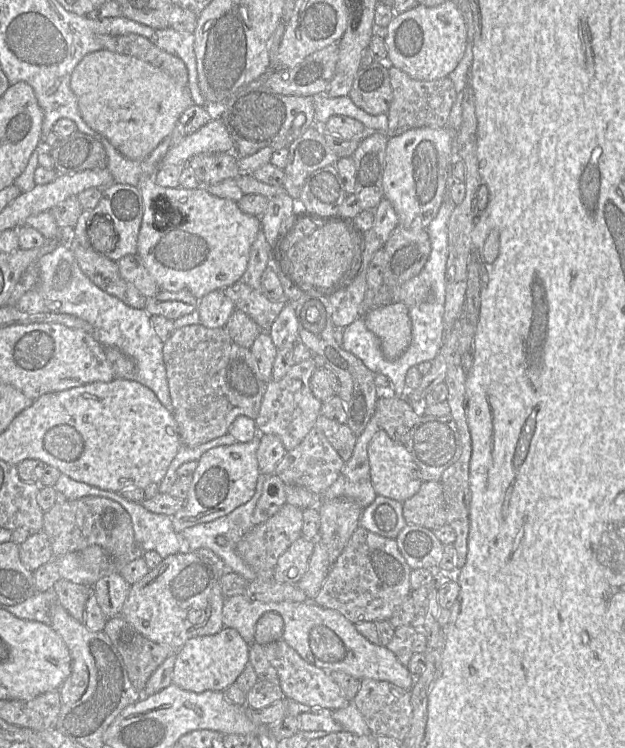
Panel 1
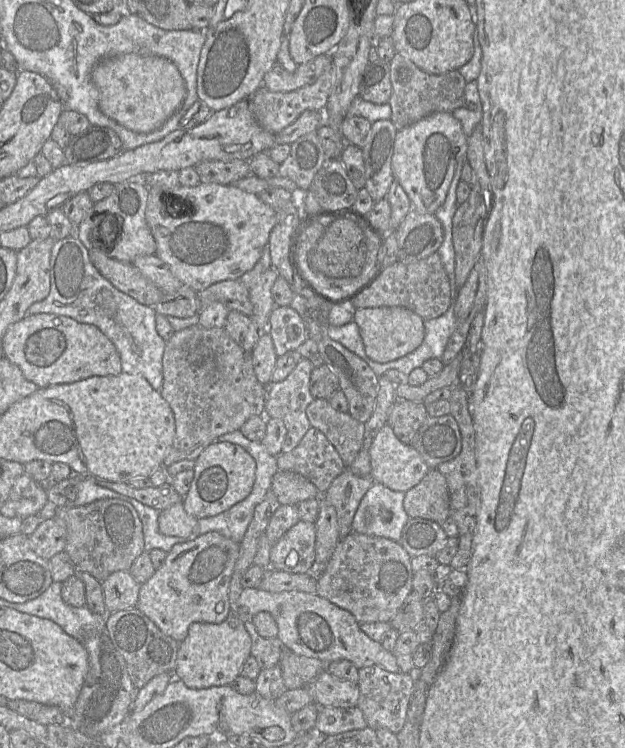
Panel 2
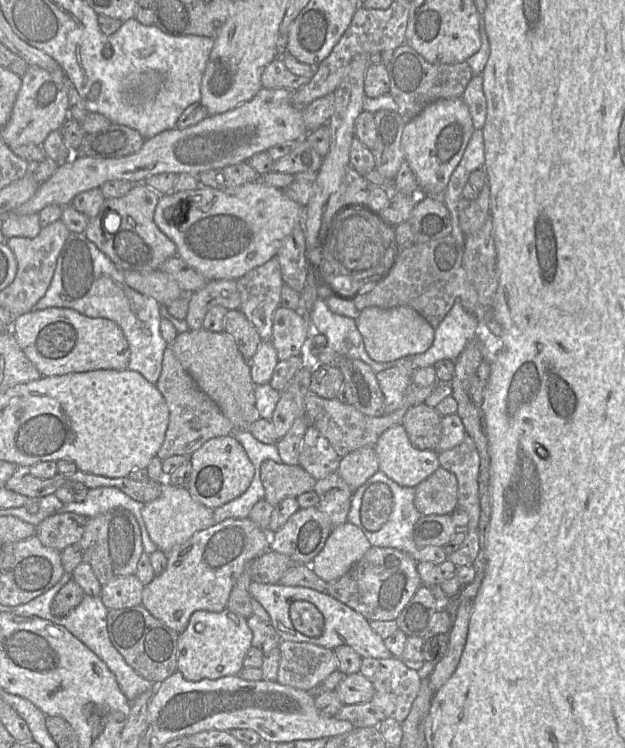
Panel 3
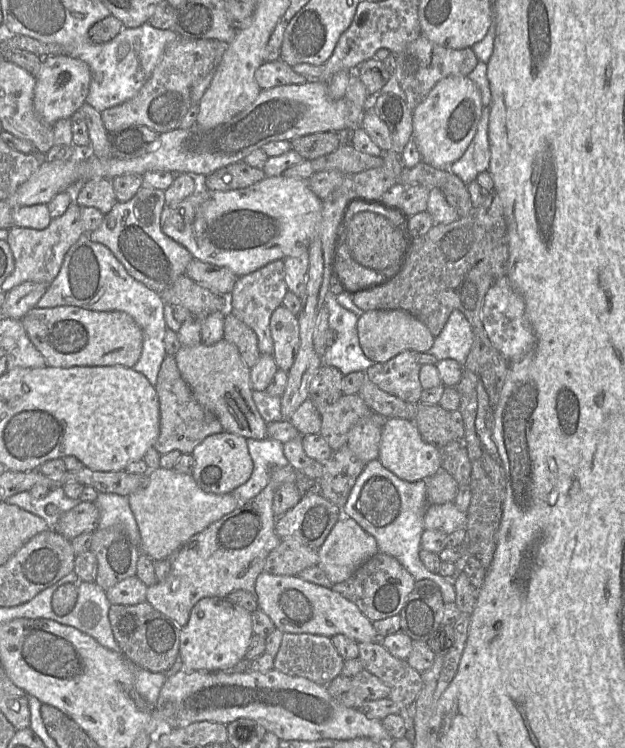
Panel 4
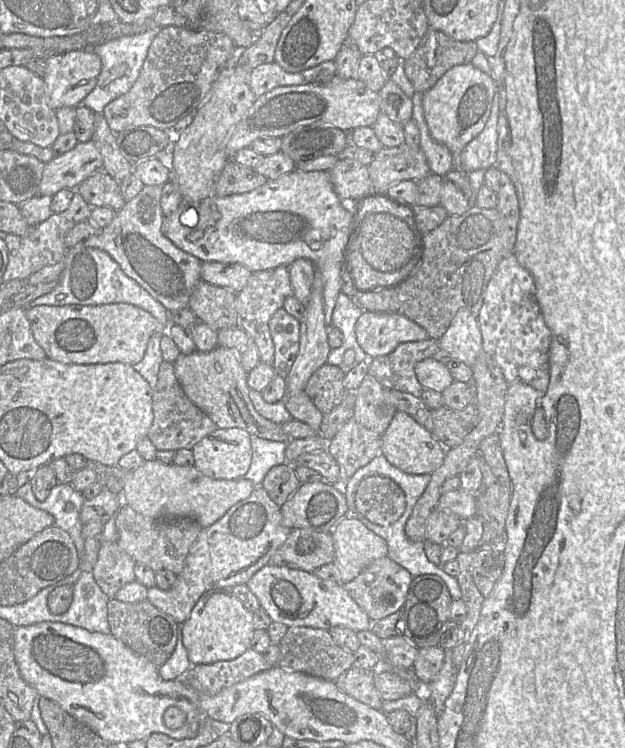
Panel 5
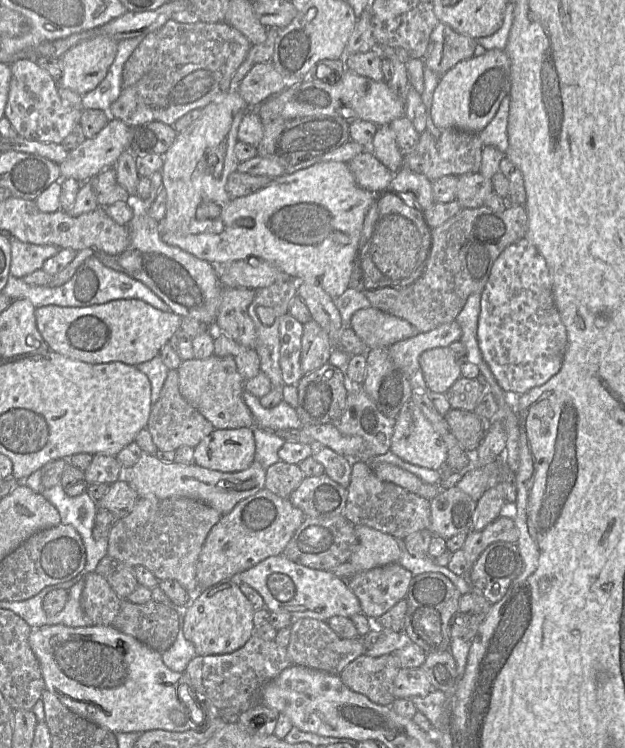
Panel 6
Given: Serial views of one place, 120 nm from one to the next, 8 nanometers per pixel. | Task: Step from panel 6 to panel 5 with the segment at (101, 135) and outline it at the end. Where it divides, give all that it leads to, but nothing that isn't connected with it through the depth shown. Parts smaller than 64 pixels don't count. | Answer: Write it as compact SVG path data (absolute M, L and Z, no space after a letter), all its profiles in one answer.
M78 142L72 150L45 164L38 195L54 196L62 189L76 189L102 169L103 157L95 142Z

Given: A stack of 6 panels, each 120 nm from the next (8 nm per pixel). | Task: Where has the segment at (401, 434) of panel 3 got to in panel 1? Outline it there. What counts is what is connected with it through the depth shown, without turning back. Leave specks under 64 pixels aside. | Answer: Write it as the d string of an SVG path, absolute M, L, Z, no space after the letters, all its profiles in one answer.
M380 429L368 445L370 476L377 495L403 503L417 493L422 484L421 473L406 447L392 440Z

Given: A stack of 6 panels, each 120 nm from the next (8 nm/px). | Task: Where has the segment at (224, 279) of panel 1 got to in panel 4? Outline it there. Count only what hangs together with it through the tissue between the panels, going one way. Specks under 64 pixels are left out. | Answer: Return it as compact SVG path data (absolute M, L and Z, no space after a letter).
M266 176L249 187L230 191L215 191L200 186L182 201L166 204L161 214L161 228L167 236L183 245L194 259L228 268L241 277L275 260L308 251L321 216L322 200L310 189L307 179Z

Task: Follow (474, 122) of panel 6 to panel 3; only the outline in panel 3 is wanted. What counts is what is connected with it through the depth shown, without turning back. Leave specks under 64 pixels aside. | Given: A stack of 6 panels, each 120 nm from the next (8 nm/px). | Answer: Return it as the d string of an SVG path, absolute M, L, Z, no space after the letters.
M461 97L437 100L406 123L401 148L423 195L442 195L473 131L472 117Z

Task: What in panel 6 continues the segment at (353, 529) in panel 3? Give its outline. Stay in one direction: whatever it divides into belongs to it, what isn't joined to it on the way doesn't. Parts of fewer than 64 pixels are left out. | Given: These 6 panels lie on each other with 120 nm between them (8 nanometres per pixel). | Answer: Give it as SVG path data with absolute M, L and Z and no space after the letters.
M355 525L354 529L358 544L348 562L358 572L398 563L401 550L393 536L365 525Z

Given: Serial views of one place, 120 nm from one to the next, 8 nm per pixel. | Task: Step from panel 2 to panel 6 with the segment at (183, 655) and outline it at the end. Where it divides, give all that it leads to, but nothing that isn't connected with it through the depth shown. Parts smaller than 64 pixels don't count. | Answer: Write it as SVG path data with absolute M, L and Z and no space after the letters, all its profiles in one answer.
M223 580L204 590L186 608L184 637L195 646L197 656L234 652L245 645L254 633L254 609L237 581Z

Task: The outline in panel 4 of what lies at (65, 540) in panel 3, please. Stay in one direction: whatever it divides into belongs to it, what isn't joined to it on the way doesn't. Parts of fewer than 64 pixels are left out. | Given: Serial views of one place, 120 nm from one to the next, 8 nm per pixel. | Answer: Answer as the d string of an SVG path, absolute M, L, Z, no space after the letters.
M79 502L65 512L53 529L68 540L84 532L93 532L98 528L100 512L94 502Z

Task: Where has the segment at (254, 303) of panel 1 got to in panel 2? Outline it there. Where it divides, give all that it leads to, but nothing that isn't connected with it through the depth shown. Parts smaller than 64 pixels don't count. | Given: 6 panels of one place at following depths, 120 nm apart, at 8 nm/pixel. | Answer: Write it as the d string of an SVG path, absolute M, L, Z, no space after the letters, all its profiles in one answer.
M240 279L217 282L197 292L197 296L199 312L201 308L217 301L223 303L228 310L236 310L249 317L253 313L248 290Z

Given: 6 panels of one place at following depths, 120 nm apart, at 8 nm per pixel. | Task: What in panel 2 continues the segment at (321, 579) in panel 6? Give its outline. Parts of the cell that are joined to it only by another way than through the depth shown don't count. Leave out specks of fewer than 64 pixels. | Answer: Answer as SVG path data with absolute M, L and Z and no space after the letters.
M245 588L239 599L243 613L251 618L259 612L270 613L278 626L278 639L298 655L319 659L327 665L348 660L358 669L379 666L392 673L401 672L395 655L364 633L350 612L317 594L300 591L272 593L260 588Z

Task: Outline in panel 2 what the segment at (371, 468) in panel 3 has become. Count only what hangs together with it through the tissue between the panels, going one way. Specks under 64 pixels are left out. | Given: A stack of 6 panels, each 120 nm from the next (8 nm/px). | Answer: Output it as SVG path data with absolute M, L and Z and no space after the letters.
M345 468L322 494L336 510L340 539L353 531L352 522L356 510L373 483L372 476L357 476Z

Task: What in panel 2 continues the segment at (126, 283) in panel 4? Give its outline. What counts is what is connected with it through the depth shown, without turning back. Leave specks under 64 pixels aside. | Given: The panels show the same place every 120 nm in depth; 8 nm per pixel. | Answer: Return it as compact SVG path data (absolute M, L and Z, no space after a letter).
M74 234L56 240L50 255L50 292L40 302L33 303L28 309L28 315L49 313L68 316L80 323L92 324L99 328L115 345L121 359L122 372L139 374L150 385L160 391L163 385L162 359L166 341L156 330L156 311L153 307L145 306L137 302L131 296L115 288L93 266L89 259L88 250Z

